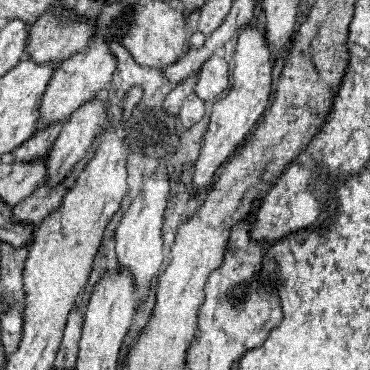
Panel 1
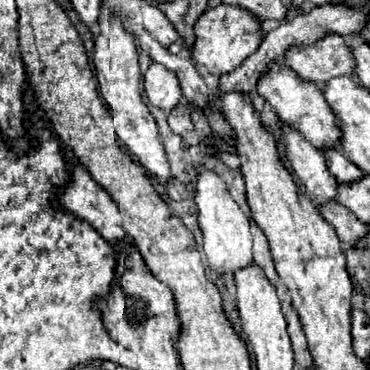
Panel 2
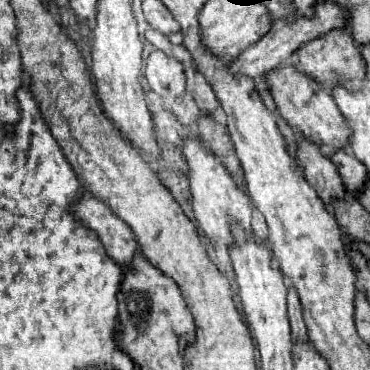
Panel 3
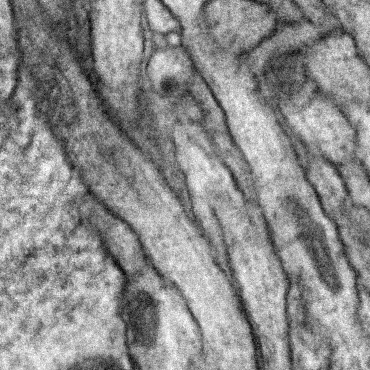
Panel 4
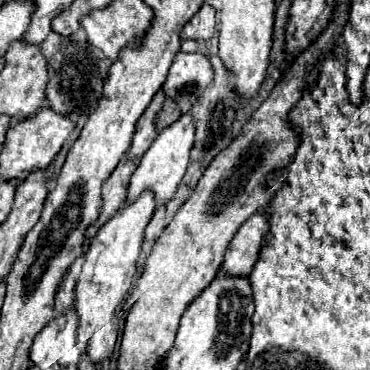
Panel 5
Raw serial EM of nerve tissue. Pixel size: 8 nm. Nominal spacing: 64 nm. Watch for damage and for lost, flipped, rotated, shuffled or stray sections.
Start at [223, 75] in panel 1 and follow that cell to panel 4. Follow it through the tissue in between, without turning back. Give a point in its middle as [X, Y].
[170, 72]

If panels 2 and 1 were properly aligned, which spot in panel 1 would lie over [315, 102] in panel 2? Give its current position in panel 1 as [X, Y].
[54, 91]

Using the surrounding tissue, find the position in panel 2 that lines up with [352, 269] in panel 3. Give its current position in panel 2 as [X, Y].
[352, 280]

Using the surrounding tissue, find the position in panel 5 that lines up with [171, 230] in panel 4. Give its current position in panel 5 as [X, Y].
[191, 237]

